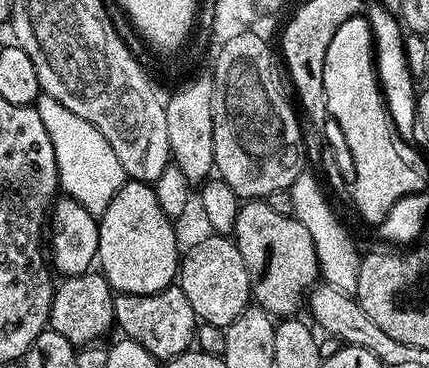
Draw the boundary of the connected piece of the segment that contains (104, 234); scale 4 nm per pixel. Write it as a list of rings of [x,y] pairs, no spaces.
[[[124,180],[98,223],[97,265],[116,294],[144,297],[160,293],[176,280],[181,252],[174,238],[174,224],[161,211],[154,188],[148,182]]]

